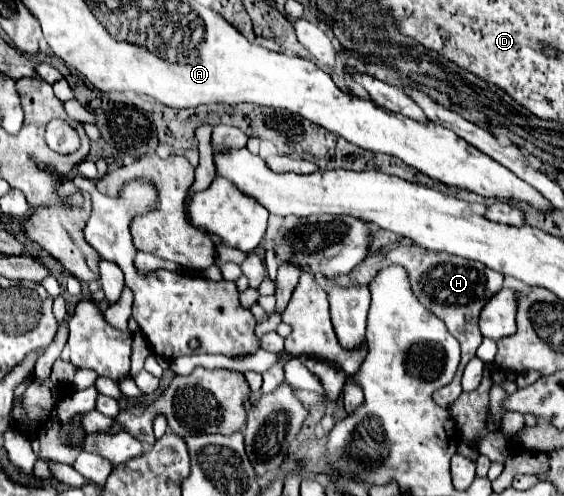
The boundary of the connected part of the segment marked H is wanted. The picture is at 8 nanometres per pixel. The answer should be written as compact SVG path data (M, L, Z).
M413 243L413 245L403 245L403 247L397 247L397 249L389 251L381 265L373 265L373 267L361 265L359 269L353 271L351 281L367 285L377 275L377 271L381 267L387 267L391 263L403 265L407 269L409 279L411 279L411 287L413 287L413 293L417 295L417 299L431 313L435 313L443 323L447 323L449 333L461 343L461 365L455 373L455 379L449 385L445 385L445 387L441 387L439 391L433 393L433 399L435 399L437 405L449 407L461 395L461 391L463 391L461 389L463 369L465 369L467 361L475 355L475 351L477 351L477 347L481 345L481 339L483 339L483 335L479 331L479 313L485 307L485 303L503 287L503 275L483 267L477 261L465 261L465 259L449 255L449 253L427 251L421 245Z

